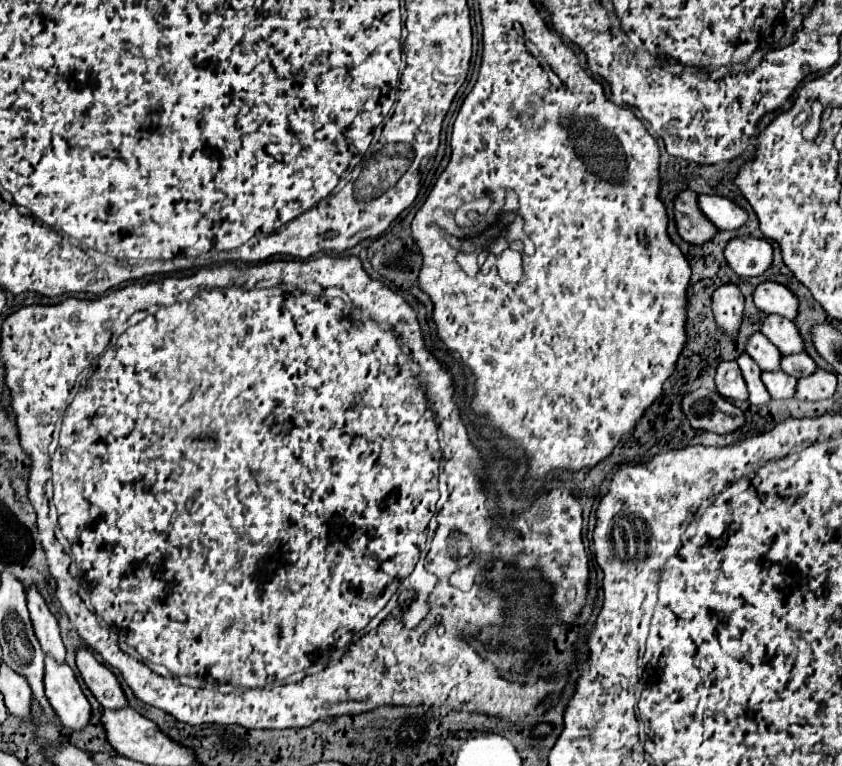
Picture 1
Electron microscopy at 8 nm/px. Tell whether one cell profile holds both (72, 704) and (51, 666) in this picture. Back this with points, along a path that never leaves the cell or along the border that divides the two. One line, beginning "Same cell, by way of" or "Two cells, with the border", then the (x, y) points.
Same cell, by way of (61, 685)

